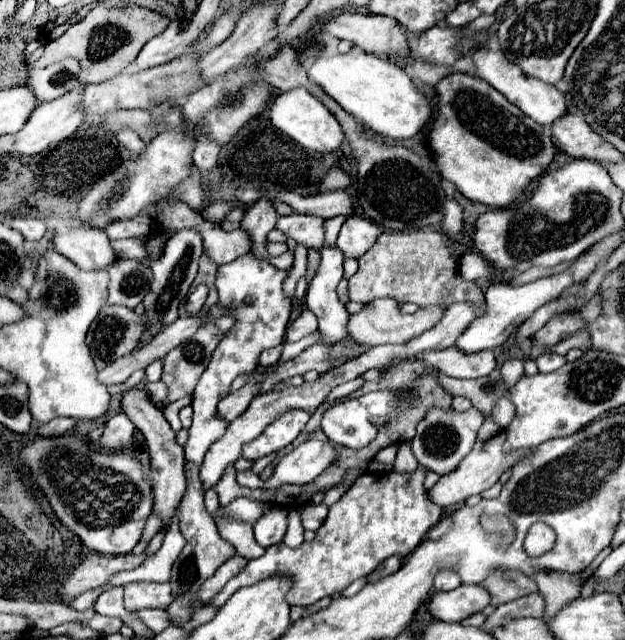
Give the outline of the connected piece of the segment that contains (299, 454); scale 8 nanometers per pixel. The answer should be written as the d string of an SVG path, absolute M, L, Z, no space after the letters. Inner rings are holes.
M304 441L276 465L276 475L270 479L262 481L252 471L238 471L238 483L266 489L276 489L284 483L306 485L314 481L322 471L326 471L336 461L336 457L336 449L330 441Z

